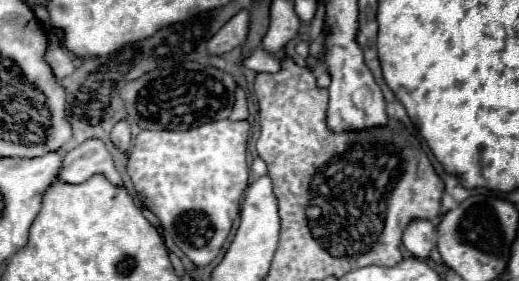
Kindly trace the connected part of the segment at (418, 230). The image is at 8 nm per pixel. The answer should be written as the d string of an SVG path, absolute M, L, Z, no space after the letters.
M413 219L403 231L403 245L419 259L427 259L435 245L435 225L427 219Z

